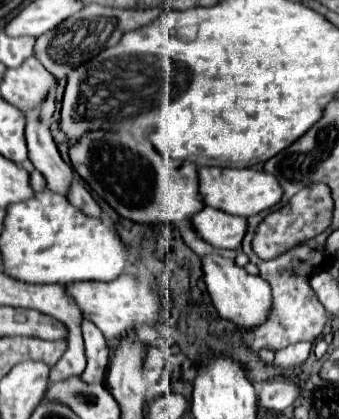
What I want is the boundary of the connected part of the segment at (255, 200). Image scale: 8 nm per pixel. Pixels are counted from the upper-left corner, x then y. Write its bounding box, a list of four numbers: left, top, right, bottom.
[198,167,282,217]

